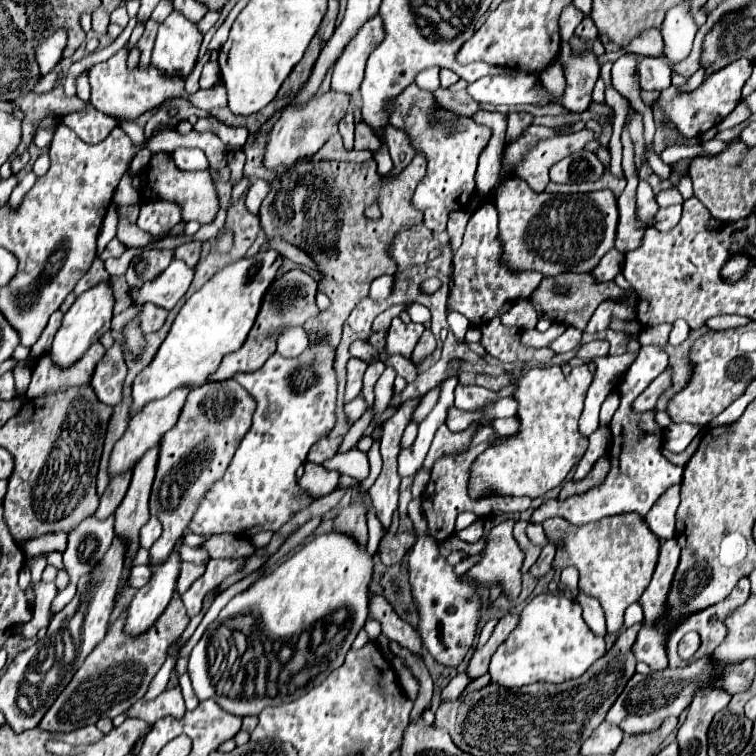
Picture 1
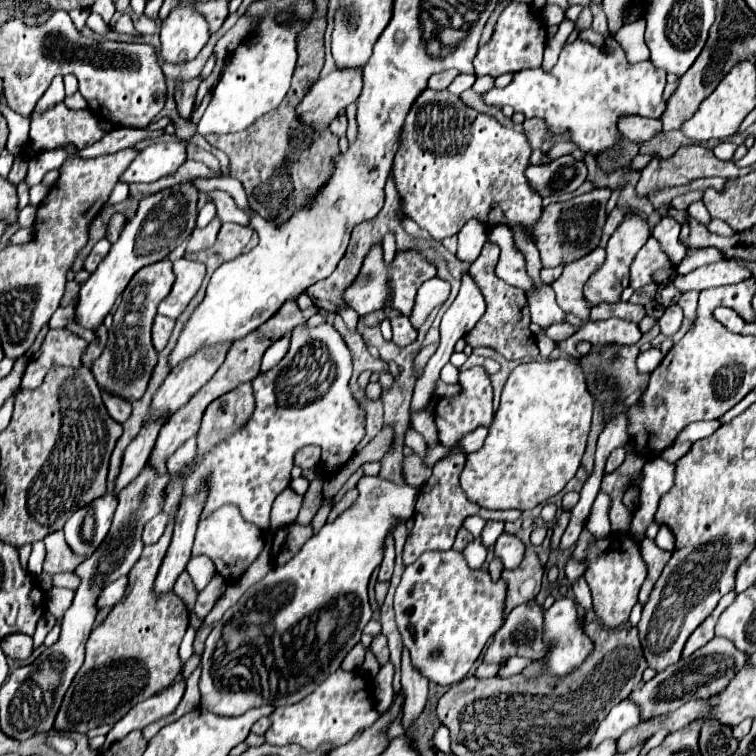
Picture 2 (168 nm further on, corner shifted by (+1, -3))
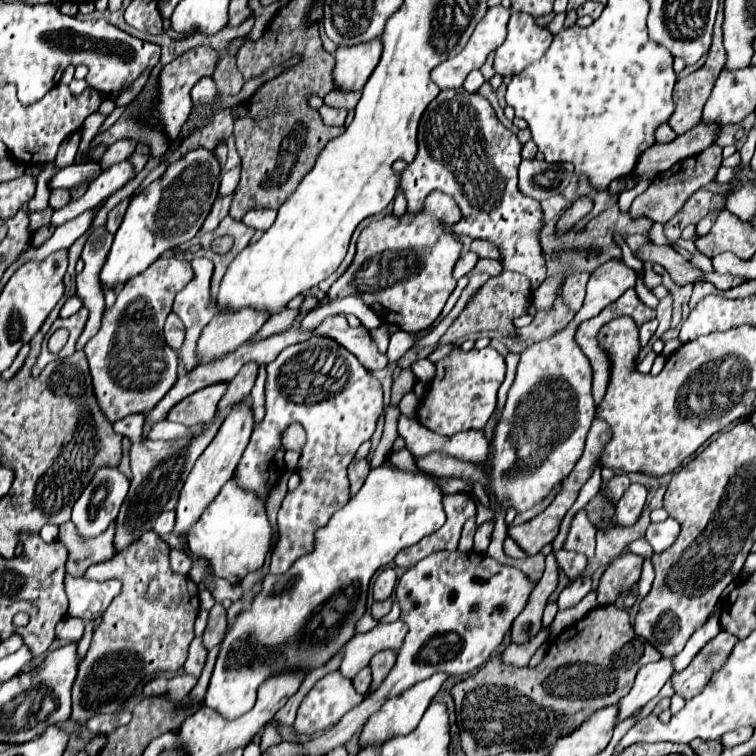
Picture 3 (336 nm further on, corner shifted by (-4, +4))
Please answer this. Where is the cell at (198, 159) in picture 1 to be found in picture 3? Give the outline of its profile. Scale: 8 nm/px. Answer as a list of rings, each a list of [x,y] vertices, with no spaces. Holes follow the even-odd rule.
[[[123,161],[119,165],[113,165],[111,169],[103,171],[95,181],[89,183],[87,193],[81,199],[75,199],[71,203],[67,203],[63,209],[57,209],[53,213],[51,223],[53,225],[63,225],[65,221],[75,219],[77,215],[81,215],[83,211],[93,209],[97,203],[101,203],[103,199],[107,199],[111,193],[115,193],[117,189],[121,189],[133,175],[133,167],[131,163]]]

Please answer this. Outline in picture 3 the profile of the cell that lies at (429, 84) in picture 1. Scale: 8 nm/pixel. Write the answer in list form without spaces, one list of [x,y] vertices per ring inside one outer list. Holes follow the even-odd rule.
[[[501,5],[487,9],[487,15],[479,21],[469,43],[465,45],[465,51],[437,65],[431,73],[431,79],[441,89],[461,87],[465,77],[473,69],[479,69],[487,61],[487,55],[505,41],[509,17],[511,17],[511,11]]]

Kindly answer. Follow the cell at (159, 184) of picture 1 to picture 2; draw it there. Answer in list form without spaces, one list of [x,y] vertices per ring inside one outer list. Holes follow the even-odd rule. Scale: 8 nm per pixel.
[[[210,190],[208,192],[208,202],[212,202],[216,206],[216,216],[220,218],[220,222],[238,222],[238,224],[248,224],[248,216],[244,210],[236,208],[232,196],[228,196],[228,192],[222,190]]]

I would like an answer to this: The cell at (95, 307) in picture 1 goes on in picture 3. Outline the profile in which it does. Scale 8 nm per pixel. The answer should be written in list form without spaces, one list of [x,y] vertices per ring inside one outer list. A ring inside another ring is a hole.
[[[199,147],[183,155],[179,161],[169,163],[167,171],[135,195],[129,203],[125,219],[115,233],[111,253],[99,273],[101,283],[115,287],[117,283],[129,281],[133,275],[147,269],[163,251],[187,243],[197,235],[213,201],[217,199],[221,183],[219,161],[213,151]]]

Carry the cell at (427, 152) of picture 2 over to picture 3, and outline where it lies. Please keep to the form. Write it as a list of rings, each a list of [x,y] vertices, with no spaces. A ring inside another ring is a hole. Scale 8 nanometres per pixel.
[[[443,89],[435,101],[427,107],[419,123],[419,153],[411,165],[395,163],[393,169],[401,171],[401,189],[405,191],[409,211],[415,213],[421,209],[425,197],[437,189],[455,199],[461,207],[463,219],[455,225],[455,231],[469,235],[473,239],[487,239],[495,243],[503,253],[505,271],[517,271],[531,279],[531,285],[537,289],[545,279],[545,259],[539,245],[541,229],[541,205],[531,197],[525,197],[517,189],[517,167],[521,163],[521,143],[517,135],[501,125],[491,103],[479,93],[467,93],[465,89]]]

